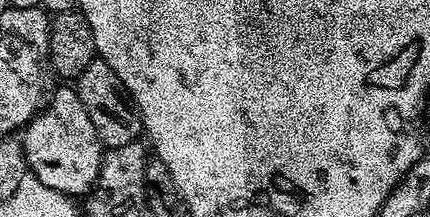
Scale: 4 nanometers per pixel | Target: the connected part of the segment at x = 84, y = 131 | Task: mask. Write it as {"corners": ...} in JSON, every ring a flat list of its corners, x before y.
{"corners":[[60,86,49,94,44,108,23,128,24,161,27,170,42,185,50,185,50,189,58,189,69,197,84,197,96,183,104,151,75,86]]}

